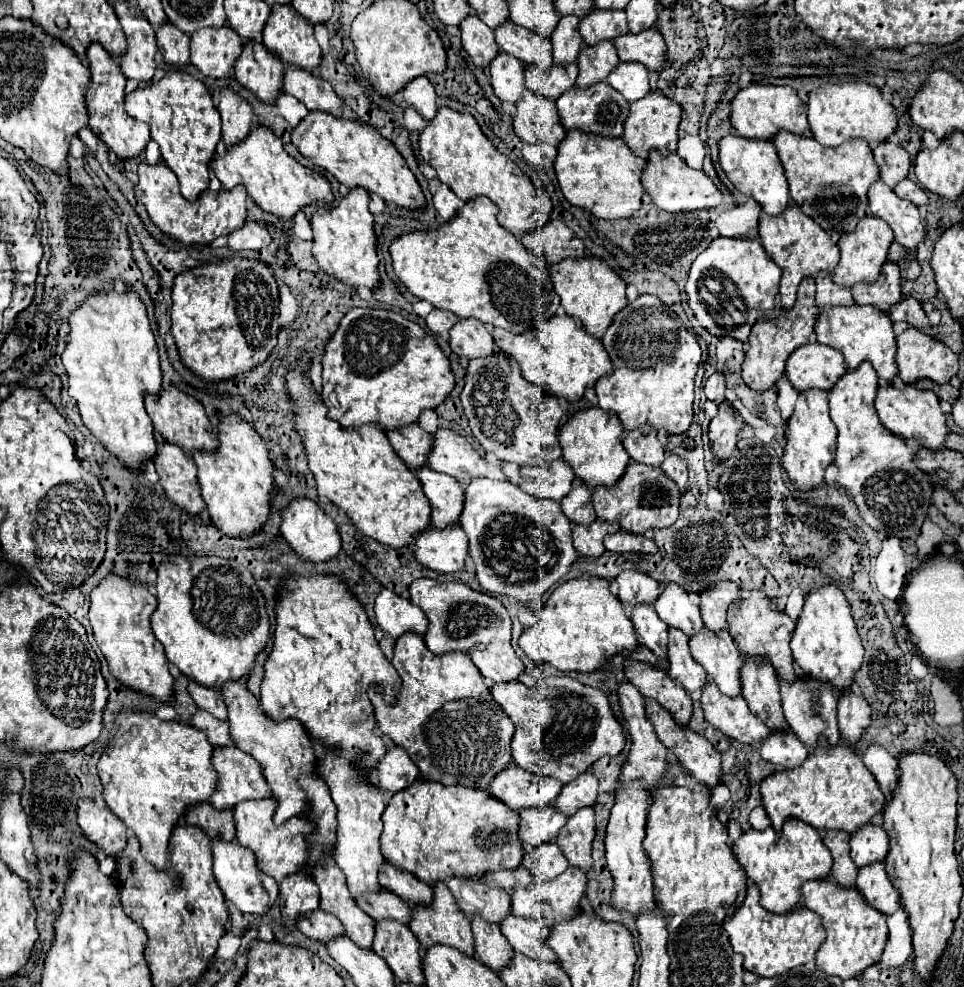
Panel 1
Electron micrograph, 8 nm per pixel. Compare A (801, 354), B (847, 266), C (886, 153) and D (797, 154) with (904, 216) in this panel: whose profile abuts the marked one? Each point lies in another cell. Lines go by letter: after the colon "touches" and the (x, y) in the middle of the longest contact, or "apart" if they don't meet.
A: apart
B: touches (885, 223)
C: touches (885, 184)
D: touches (867, 195)

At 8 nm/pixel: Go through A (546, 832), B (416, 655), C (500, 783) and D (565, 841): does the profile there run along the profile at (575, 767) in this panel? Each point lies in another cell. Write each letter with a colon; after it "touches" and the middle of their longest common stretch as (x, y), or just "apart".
A: apart
B: touches (509, 719)
C: touches (536, 774)
D: apart

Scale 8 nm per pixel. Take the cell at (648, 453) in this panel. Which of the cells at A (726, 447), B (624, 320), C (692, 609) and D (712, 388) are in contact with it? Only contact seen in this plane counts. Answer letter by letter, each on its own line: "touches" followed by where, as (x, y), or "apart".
A: apart
B: touches (633, 430)
C: apart
D: apart

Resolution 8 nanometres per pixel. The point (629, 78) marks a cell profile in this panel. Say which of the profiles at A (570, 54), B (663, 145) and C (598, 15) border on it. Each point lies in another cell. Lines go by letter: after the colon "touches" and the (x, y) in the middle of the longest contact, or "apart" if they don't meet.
A: apart
B: touches (639, 98)
C: apart

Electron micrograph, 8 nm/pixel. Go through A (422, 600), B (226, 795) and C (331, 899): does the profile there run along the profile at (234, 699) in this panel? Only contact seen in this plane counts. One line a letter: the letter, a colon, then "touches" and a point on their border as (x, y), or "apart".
A: apart
B: touches (258, 766)
C: touches (319, 859)

